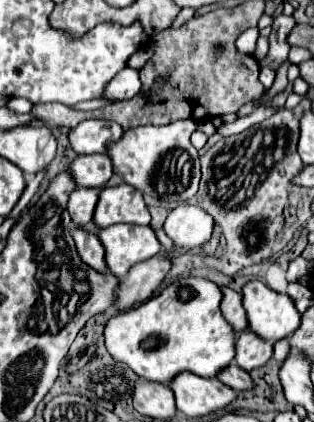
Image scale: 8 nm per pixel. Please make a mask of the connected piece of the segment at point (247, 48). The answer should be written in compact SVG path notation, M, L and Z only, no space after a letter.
M253 27L247 29L239 38L236 40L236 48L242 54L252 55L256 48L256 42L259 37L259 28Z

